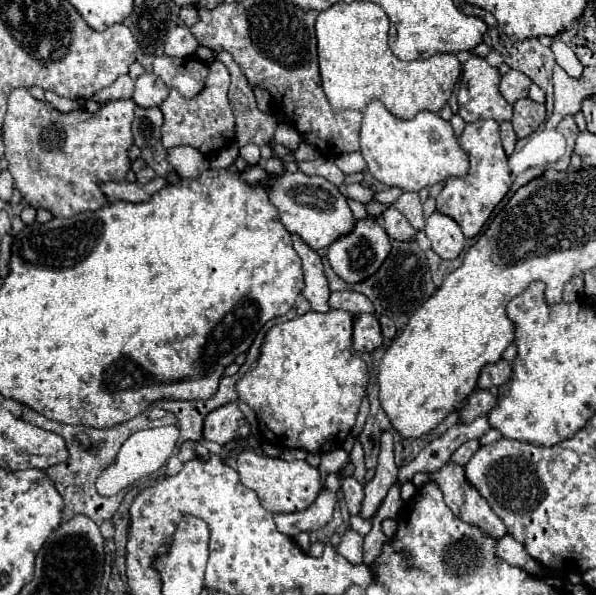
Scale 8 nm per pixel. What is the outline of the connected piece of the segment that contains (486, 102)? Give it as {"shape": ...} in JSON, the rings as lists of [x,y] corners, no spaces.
{"shape":[[[471,54],[471,58],[463,64],[457,98],[459,116],[465,122],[475,122],[483,118],[505,122],[513,116],[513,106],[501,96],[499,82],[489,80],[489,72],[497,72],[497,68],[489,66],[485,58],[479,58],[475,54]]]}

